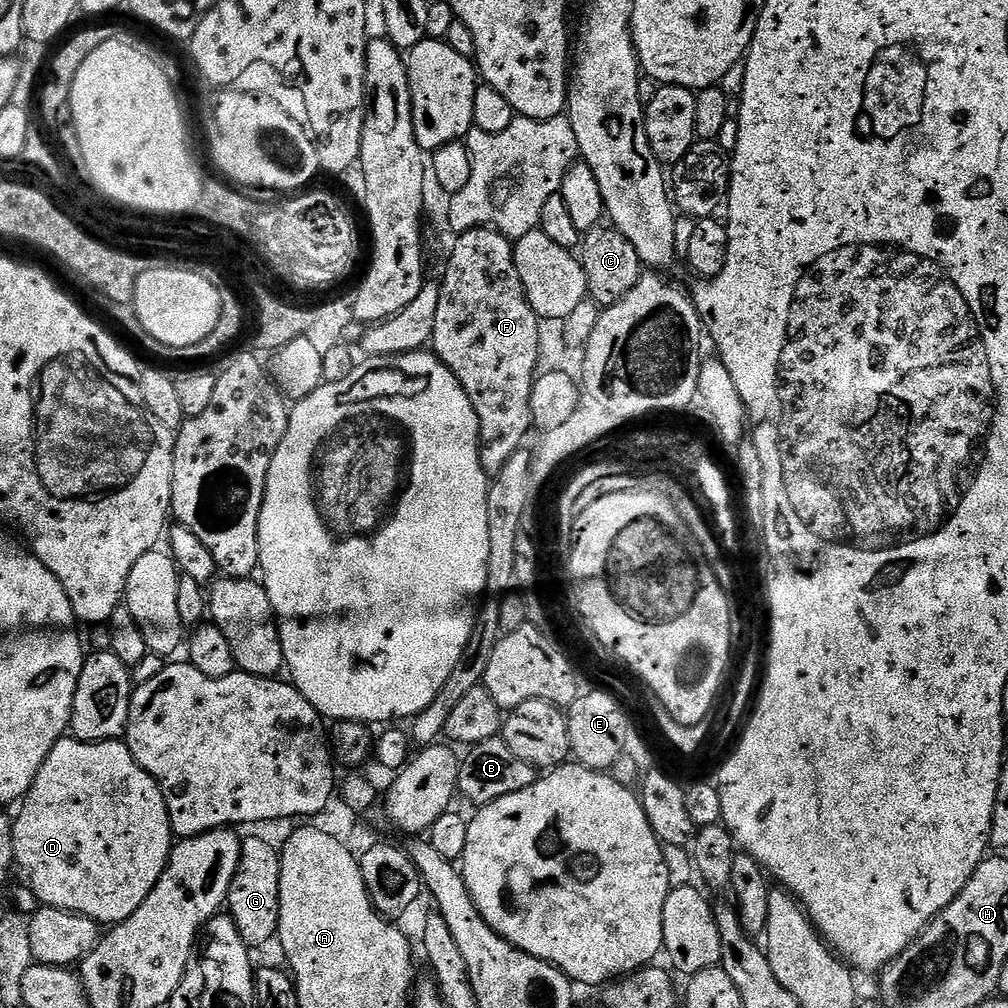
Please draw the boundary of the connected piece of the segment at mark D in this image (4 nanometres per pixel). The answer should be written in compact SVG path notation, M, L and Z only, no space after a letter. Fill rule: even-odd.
M75 738L59 740L54 746L54 750L50 750L50 754L46 754L46 762L42 762L42 770L38 770L38 774L34 778L30 790L24 795L19 808L20 813L12 820L12 855L19 871L21 868L22 871L28 872L29 878L32 879L30 887L39 903L46 908L75 912L76 915L90 918L101 926L115 926L124 923L126 918L130 918L134 914L134 910L138 910L142 906L142 902L146 902L150 890L154 890L158 878L162 878L168 865L168 855L172 853L174 847L172 823L170 814L166 810L162 790L155 778L146 770L142 770L142 766L138 766L134 754L130 754L127 743L123 739L97 740L95 742L85 742Z

